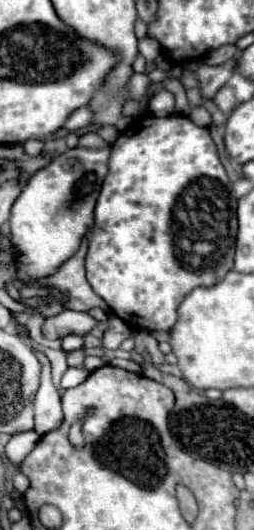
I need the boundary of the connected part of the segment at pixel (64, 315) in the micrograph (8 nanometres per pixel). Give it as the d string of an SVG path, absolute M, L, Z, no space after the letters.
M63 310L51 318L45 318L43 322L43 336L49 340L55 338L65 338L69 334L89 334L99 322L87 314L87 312L77 312L77 310Z

